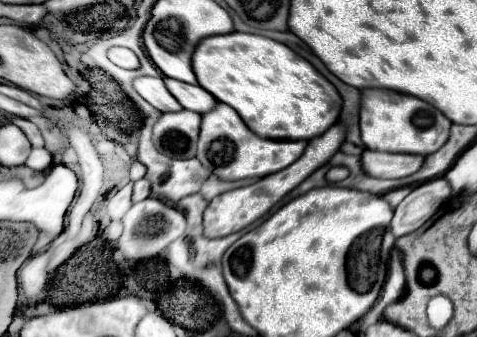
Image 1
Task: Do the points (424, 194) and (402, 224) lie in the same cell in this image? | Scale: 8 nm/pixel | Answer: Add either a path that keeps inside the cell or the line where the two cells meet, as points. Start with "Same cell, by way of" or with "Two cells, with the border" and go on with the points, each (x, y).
Same cell, by way of (412, 209)

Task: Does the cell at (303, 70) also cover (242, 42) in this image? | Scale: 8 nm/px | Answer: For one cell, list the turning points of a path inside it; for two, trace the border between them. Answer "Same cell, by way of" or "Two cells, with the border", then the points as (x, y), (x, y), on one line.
Same cell, by way of (297, 69), (277, 51)

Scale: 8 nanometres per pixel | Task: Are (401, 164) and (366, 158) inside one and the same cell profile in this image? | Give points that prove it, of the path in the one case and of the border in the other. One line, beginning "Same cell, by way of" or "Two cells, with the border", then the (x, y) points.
Same cell, by way of (384, 166)

